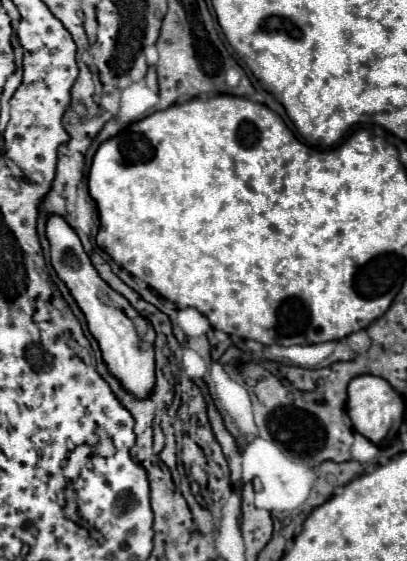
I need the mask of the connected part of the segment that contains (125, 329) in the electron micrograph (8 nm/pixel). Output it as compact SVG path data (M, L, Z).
M50 215L46 223L46 237L50 239L50 263L58 277L66 283L78 307L86 315L88 329L96 337L102 357L108 363L114 377L120 379L122 387L134 393L138 399L150 395L154 387L154 329L120 293L116 293L94 269L86 255L80 237L60 215Z

